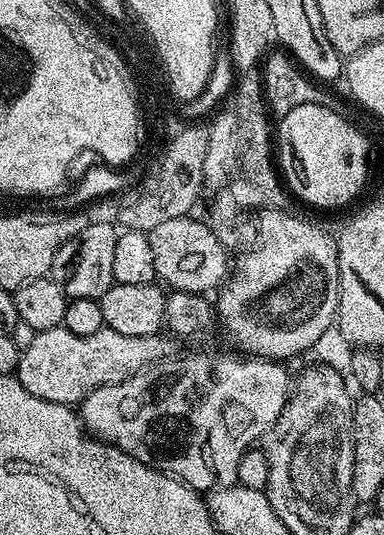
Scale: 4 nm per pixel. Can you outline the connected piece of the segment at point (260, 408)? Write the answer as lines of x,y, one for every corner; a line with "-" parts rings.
191,352
172,360
164,358
125,378
125,382
93,390
78,405
79,418
95,439
117,446
125,454
137,458
137,462
174,476
200,494
233,486
239,483
241,458
274,426
293,391
292,377
287,377
282,363
234,355

